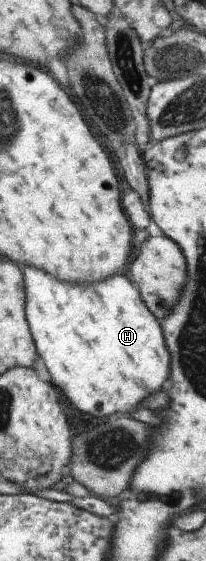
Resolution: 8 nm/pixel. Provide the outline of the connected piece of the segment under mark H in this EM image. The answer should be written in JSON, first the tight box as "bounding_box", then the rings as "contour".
{"bounding_box":[21,266,169,417],"contour":[[[21,266],[22,280],[25,290],[24,316],[28,323],[28,328],[35,346],[37,355],[41,357],[47,373],[49,373],[50,383],[57,389],[59,393],[71,403],[71,407],[75,407],[81,413],[87,413],[91,417],[107,417],[107,415],[121,414],[129,415],[129,411],[133,413],[141,401],[145,397],[149,397],[151,393],[157,393],[161,389],[161,385],[165,383],[165,379],[169,377],[169,355],[167,349],[163,345],[163,336],[160,322],[151,312],[143,305],[139,292],[127,278],[127,274],[114,274],[110,278],[106,278],[100,282],[82,282],[81,284],[70,284],[69,282],[60,282],[57,278],[51,277],[48,273],[31,268]]]}

